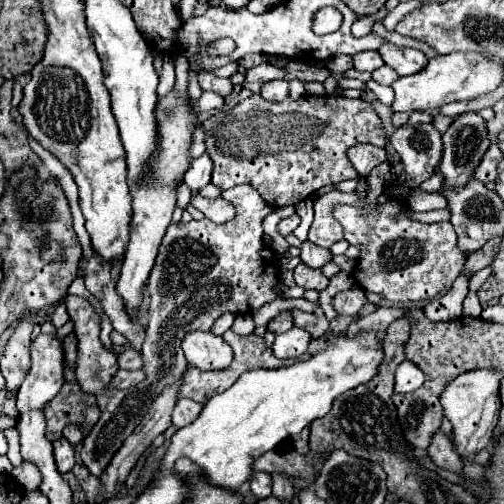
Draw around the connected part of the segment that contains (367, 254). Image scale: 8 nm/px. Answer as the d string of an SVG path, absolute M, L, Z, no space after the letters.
M358 182L358 204L334 208L334 218L344 228L344 240L360 246L362 252L352 272L354 282L366 290L380 294L390 302L422 302L434 298L440 290L452 288L456 276L464 270L466 256L456 246L456 232L450 222L424 224L406 216L406 202L386 198L366 212L368 182Z

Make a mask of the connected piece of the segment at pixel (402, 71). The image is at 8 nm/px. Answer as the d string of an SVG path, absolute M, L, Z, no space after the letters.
M384 44L380 50L380 56L382 60L392 66L400 76L410 76L410 74L416 74L420 72L426 64L428 64L428 58L420 52L420 50L414 50L414 48L400 48L400 46L394 46L394 44Z

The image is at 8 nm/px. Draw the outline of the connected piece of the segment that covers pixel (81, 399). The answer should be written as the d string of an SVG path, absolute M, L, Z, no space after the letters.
M70 334L70 336L66 336L62 340L62 350L64 350L64 384L62 384L60 392L54 396L54 400L50 400L46 404L46 408L44 408L44 416L46 416L46 438L52 440L52 442L62 436L62 430L68 424L82 426L82 434L88 436L88 432L92 430L92 426L100 418L100 408L98 408L94 396L84 394L80 390L80 386L76 384L76 376L74 376L74 368L76 368L76 346L78 346L78 340L76 340L74 334Z

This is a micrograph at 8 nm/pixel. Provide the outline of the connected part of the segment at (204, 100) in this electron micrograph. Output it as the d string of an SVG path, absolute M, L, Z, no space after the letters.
M202 92L200 100L198 100L198 108L204 110L218 110L224 106L224 98L220 98L216 92Z

